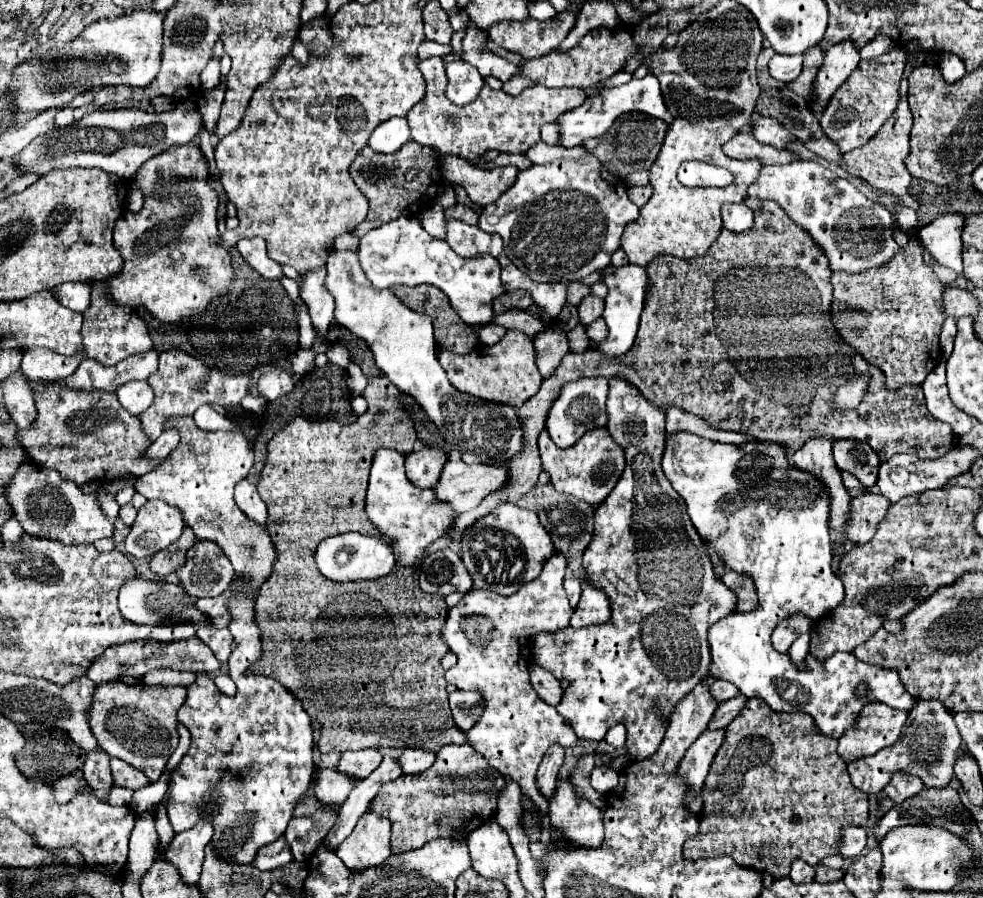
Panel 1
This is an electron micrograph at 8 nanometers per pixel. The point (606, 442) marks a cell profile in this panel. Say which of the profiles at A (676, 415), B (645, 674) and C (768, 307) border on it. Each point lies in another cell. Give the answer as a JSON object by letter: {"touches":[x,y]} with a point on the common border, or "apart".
{"A":"apart","B":{"touches":[623,454]},"C":{"touches":[538,448]}}

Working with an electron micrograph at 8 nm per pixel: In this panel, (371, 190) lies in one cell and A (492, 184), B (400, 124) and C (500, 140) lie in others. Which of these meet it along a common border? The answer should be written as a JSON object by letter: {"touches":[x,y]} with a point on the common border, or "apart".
{"A":{"touches":[439,171]},"B":{"touches":[395,151]},"C":{"touches":[421,144]}}

